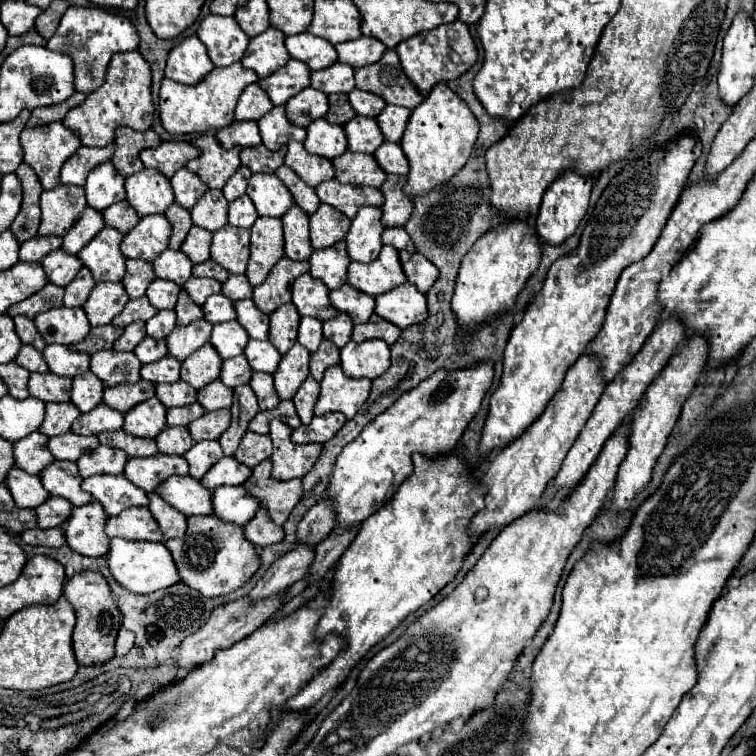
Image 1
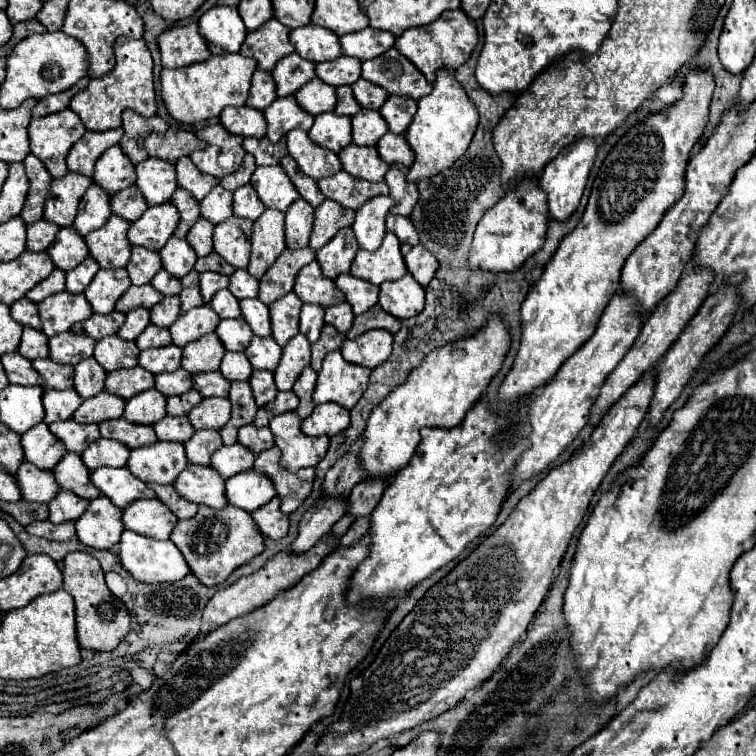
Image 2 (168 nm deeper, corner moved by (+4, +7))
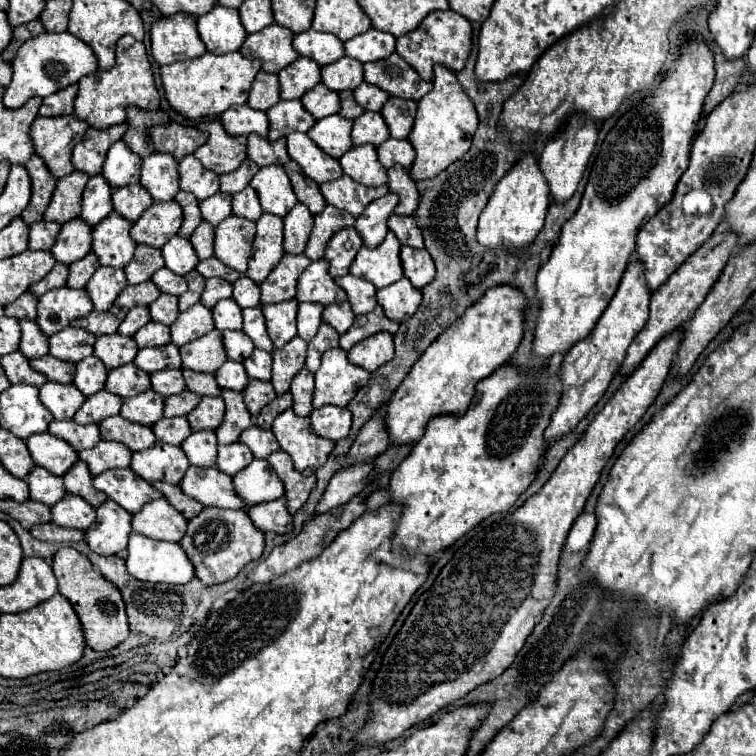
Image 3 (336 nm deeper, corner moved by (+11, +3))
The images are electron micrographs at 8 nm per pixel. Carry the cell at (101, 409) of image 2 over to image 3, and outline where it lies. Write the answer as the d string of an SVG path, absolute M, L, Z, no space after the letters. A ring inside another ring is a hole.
M100 390L98 394L86 398L86 402L74 414L74 420L78 424L98 424L104 418L118 414L120 406L122 406L122 398L118 398L116 394L110 394L106 390Z

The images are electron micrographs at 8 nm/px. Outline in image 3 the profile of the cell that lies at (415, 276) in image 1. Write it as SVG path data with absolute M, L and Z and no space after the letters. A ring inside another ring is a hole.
M402 246L400 248L400 258L402 258L402 268L404 268L404 276L420 290L426 284L430 284L430 280L434 280L434 260L426 250L416 250L410 246Z

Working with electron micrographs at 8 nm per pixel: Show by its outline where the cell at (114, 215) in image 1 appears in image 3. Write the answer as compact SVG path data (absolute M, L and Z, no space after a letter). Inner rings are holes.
M140 184L116 188L112 194L114 212L118 212L122 218L130 222L138 220L142 212L150 208L150 204L152 204L152 198L148 196L148 192L144 192L144 188L140 188Z

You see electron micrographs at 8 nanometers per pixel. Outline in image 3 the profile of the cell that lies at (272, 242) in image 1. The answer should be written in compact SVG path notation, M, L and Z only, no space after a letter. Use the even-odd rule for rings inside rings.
M264 212L256 222L256 238L252 244L252 258L248 262L246 276L260 284L282 256L282 218Z

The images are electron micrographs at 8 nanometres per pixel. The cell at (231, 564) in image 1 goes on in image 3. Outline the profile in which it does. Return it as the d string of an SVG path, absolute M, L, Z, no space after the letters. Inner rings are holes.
M204 508L198 516L188 520L184 538L178 542L194 566L196 578L206 584L222 584L234 578L248 562L258 560L264 550L264 534L248 520L246 510Z

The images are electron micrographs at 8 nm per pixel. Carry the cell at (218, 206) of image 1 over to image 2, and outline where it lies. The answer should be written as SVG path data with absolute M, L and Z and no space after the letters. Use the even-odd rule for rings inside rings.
M215 186L201 202L201 216L213 224L225 222L233 214L233 192L225 190L223 186Z

